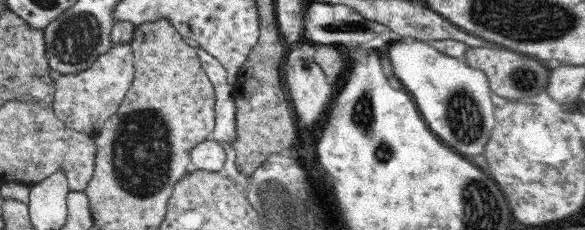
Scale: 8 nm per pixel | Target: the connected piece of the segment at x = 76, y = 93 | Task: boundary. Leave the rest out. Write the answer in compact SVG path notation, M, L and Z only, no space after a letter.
M114 44L100 55L85 71L76 74L56 74L54 77L53 109L57 118L71 130L87 136L97 135L102 125L120 107L135 75L134 55L131 44Z

